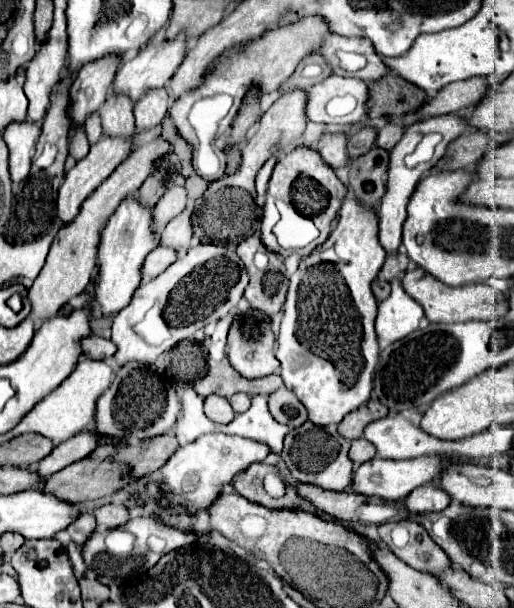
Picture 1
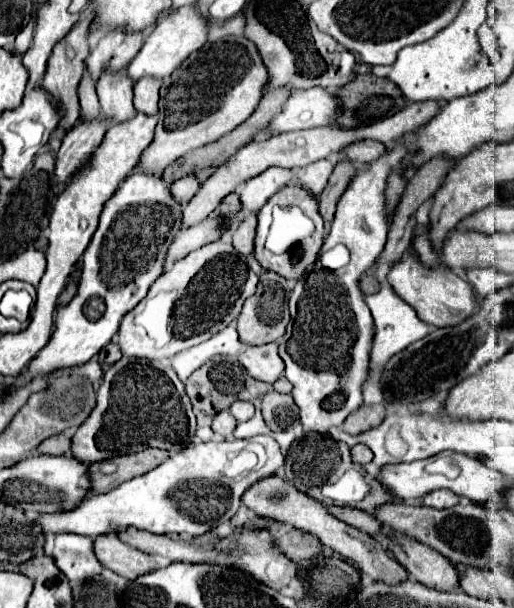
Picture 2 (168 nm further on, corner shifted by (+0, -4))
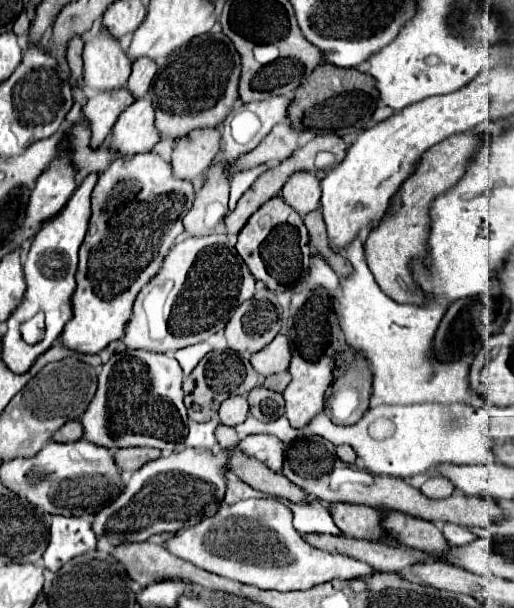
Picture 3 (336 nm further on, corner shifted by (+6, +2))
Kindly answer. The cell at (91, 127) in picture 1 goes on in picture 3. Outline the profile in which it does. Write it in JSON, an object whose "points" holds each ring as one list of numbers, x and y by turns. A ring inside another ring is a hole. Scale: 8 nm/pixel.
{"points":[[72,36,72,40,68,42,68,48,66,48,66,60,72,70,72,82,78,82,82,78,82,46,84,46,82,38]]}

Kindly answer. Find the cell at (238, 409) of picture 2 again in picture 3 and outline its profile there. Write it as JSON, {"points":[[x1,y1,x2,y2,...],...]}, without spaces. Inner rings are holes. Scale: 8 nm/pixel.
{"points":[[232,396,228,400,222,402,220,410,220,422,226,424,226,426,238,426,246,420,248,416,248,402,244,396]]}

